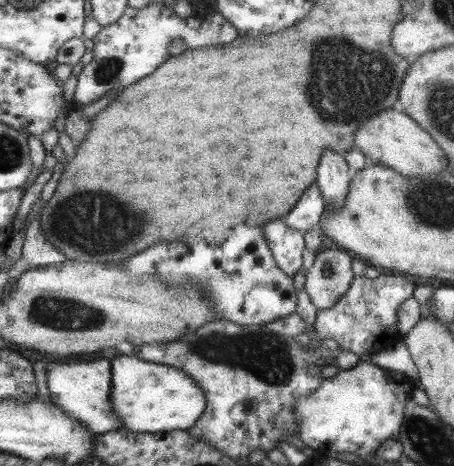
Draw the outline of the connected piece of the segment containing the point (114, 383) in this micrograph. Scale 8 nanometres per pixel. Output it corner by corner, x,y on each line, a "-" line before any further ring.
109,355
111,365
111,403
121,430
157,433
188,430
206,409
203,389
186,372
165,364
151,363
137,356

